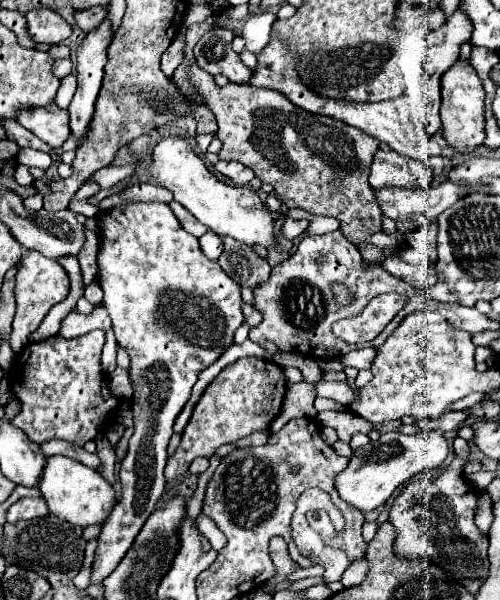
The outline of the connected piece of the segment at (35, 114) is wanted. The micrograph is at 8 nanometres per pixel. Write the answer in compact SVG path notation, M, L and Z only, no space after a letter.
M55 103L19 113L19 123L53 149L59 149L71 135L67 119L67 109L59 109Z

